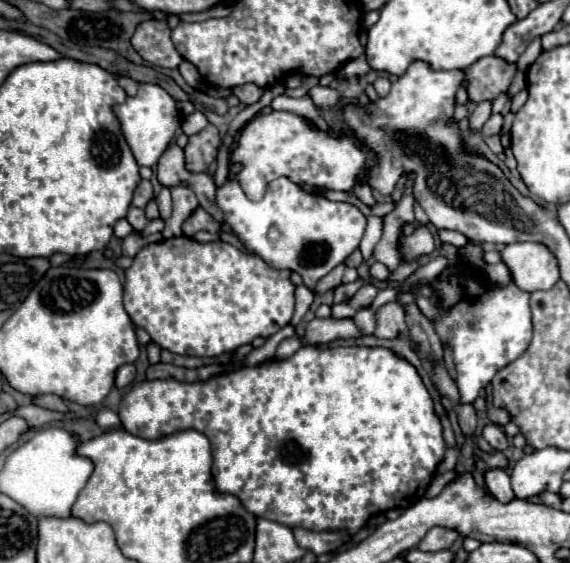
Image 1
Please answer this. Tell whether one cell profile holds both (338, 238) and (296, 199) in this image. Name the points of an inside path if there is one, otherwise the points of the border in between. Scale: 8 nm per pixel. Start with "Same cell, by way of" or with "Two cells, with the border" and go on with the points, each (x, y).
Same cell, by way of (316, 219), (285, 209)

